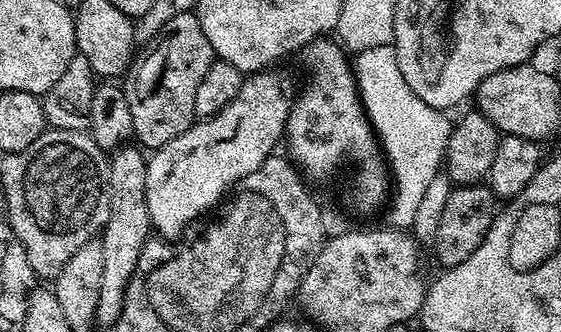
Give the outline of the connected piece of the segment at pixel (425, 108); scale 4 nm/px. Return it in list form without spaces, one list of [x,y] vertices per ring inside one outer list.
[[[392,45],[367,48],[352,59],[352,64],[365,114],[377,134],[391,175],[391,201],[387,206],[389,218],[393,221],[390,223],[397,228],[412,227],[423,190],[434,173],[442,169],[445,143],[449,141],[451,129],[450,115],[431,108],[411,92],[411,84],[407,84],[403,72],[399,72],[397,51]]]

